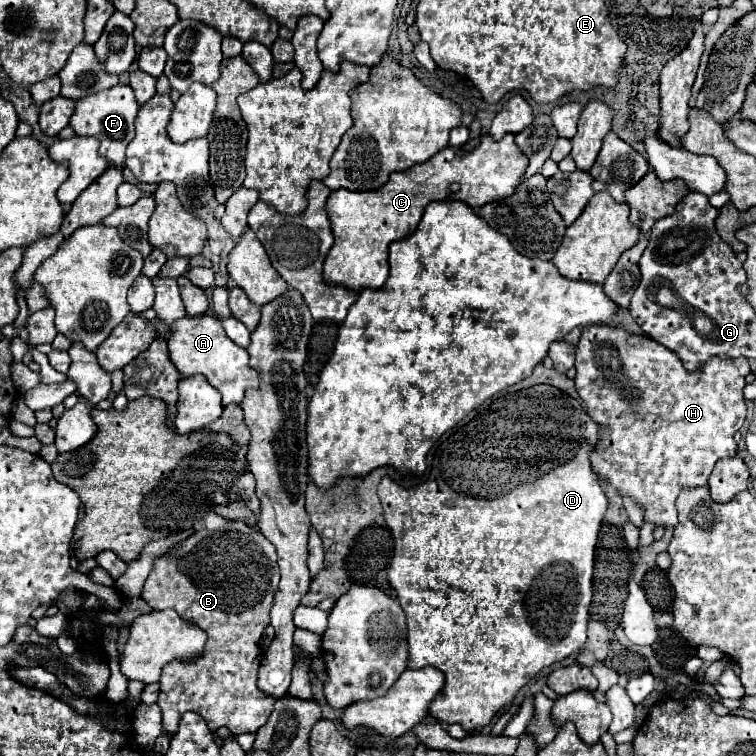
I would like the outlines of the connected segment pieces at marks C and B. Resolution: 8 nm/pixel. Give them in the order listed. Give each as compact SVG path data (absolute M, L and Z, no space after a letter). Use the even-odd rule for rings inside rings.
M506 134L502 140L492 140L490 136L478 136L474 140L468 140L464 146L458 146L458 148L448 146L448 148L440 150L436 156L432 156L428 162L424 162L420 166L412 166L410 170L390 174L388 182L378 190L370 190L370 192L336 190L336 192L332 192L326 202L326 212L328 212L328 220L332 226L334 244L326 256L324 268L322 268L324 282L328 282L330 286L340 286L340 288L352 290L352 292L362 292L366 288L370 288L370 290L382 288L382 284L388 278L388 246L396 240L410 236L416 230L416 226L422 218L422 210L426 208L428 202L432 202L432 200L460 200L472 208L480 208L488 202L502 200L516 190L518 182L524 180L524 172L526 172L528 164L530 164L530 158L526 158L526 154L522 150L518 150L518 144L514 142L514 134Z
M214 512L204 516L204 526L184 540L170 560L164 556L156 560L142 598L154 610L176 610L208 634L202 658L194 666L170 662L162 670L158 704L166 732L178 730L184 712L200 714L212 732L220 726L226 726L232 734L256 732L266 724L274 700L266 698L256 686L262 656L258 642L270 624L278 580L276 550L262 532Z

